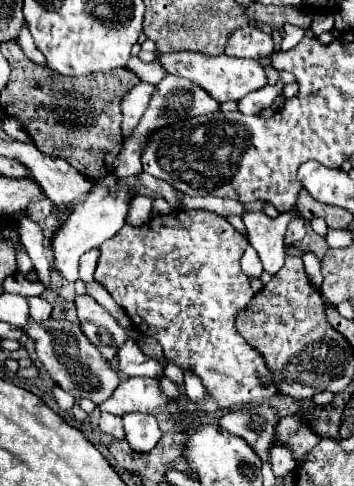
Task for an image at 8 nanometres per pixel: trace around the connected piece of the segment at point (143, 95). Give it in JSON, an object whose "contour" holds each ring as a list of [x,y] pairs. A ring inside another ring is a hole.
{"contour":[[[141,81],[121,99],[121,111],[123,111],[121,135],[123,135],[123,139],[129,139],[129,135],[133,135],[137,123],[141,121],[141,115],[145,113],[145,107],[149,105],[153,91],[155,91],[155,85]]]}

